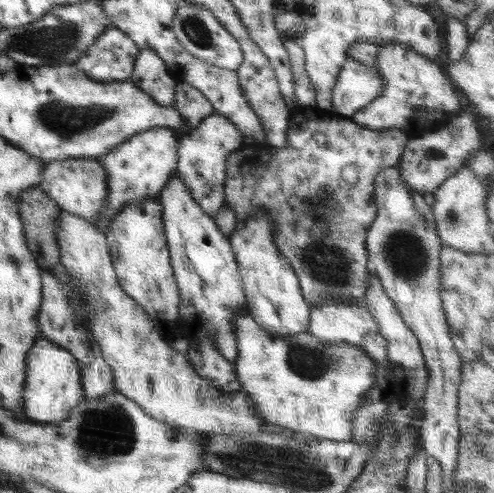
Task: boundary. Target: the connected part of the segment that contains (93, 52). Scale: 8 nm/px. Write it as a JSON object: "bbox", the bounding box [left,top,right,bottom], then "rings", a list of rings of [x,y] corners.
{"bbox":[76,25,140,81],"rings":[[[110,25],[102,35],[98,35],[85,54],[79,57],[76,66],[95,81],[126,81],[133,72],[133,65],[140,51],[126,33]]]}

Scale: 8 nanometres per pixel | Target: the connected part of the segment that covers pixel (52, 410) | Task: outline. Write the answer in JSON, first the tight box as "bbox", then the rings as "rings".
{"bbox":[22,336,85,424],"rings":[[[40,336],[28,350],[26,362],[26,382],[22,399],[25,401],[25,414],[32,422],[42,424],[64,421],[69,418],[74,407],[85,401],[80,363],[64,347]]]}

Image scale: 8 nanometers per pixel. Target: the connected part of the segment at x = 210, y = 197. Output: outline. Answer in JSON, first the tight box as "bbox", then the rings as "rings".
{"bbox":[177,112,244,216],"rings":[[[210,112],[190,134],[181,135],[178,146],[177,170],[188,188],[191,198],[208,214],[216,216],[223,206],[224,180],[226,180],[226,158],[228,154],[244,144],[243,135],[232,122],[218,112]]]}

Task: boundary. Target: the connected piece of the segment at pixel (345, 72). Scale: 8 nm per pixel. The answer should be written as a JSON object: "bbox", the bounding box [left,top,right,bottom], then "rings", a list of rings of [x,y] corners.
{"bbox":[332,57,384,117],"rings":[[[351,57],[340,70],[332,94],[332,113],[351,117],[380,95],[384,87],[382,74],[376,69],[368,69],[357,64]]]}

